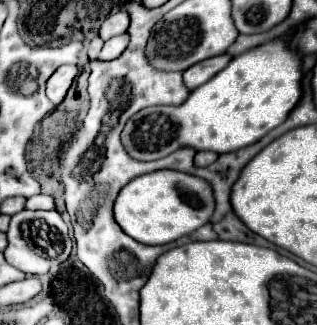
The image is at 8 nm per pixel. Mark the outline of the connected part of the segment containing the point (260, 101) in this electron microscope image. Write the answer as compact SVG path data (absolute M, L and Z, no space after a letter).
M274 39L264 45L258 45L238 57L234 57L226 69L216 77L190 91L188 99L182 105L158 105L138 111L126 123L122 131L122 145L128 155L138 161L154 161L178 151L178 147L192 147L194 151L214 151L218 155L244 149L260 141L268 131L284 123L288 113L300 99L300 55L286 45L284 39Z

